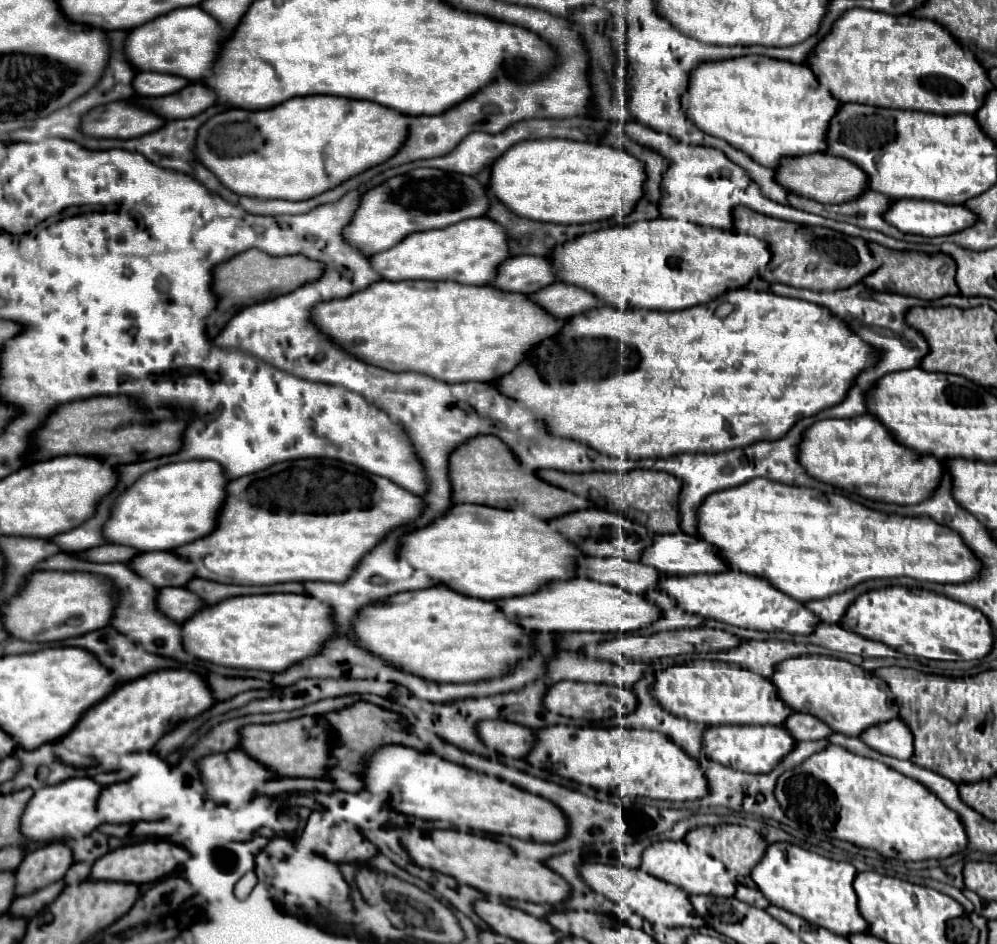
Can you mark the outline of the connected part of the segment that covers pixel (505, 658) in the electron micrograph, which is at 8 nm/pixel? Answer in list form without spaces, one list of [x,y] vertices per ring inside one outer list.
[[[443,586],[379,600],[379,604],[371,604],[355,616],[351,632],[363,648],[371,648],[383,660],[439,682],[475,682],[501,676],[531,648],[527,630],[497,612],[489,602],[459,596]]]

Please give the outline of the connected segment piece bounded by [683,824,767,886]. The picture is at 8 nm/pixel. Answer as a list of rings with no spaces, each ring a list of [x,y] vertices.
[[[737,824],[699,826],[699,828],[693,828],[691,832],[687,832],[687,836],[683,840],[689,846],[695,846],[697,850],[707,852],[711,858],[723,862],[723,866],[727,868],[731,880],[737,882],[737,884],[747,884],[747,886],[753,884],[753,880],[749,878],[751,868],[761,860],[765,848],[767,848],[767,840],[759,832],[755,832],[755,830],[747,828],[747,826],[737,826]]]

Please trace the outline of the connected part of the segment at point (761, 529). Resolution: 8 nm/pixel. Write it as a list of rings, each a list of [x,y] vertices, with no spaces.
[[[767,478],[749,480],[739,488],[727,488],[707,496],[697,512],[697,536],[703,536],[703,540],[719,548],[719,556],[727,560],[729,570],[759,576],[779,592],[799,598],[801,602],[827,598],[873,578],[909,576],[923,582],[957,584],[977,578],[981,570],[981,562],[963,544],[961,536],[935,524],[931,518],[883,514],[841,494],[823,494],[811,488],[775,484]]]

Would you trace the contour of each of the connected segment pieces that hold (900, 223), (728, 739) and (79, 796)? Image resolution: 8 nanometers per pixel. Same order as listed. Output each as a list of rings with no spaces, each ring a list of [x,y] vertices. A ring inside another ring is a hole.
[[[895,200],[883,212],[883,220],[907,234],[941,236],[971,226],[975,214],[965,206],[939,204],[931,200]]]
[[[713,726],[703,732],[703,754],[709,760],[715,760],[723,766],[751,772],[751,774],[765,774],[775,768],[775,764],[791,752],[795,740],[787,734],[783,726]]]
[[[69,778],[55,786],[45,786],[37,790],[21,816],[21,826],[19,826],[21,834],[27,840],[37,840],[37,842],[57,842],[57,840],[65,842],[71,838],[83,838],[91,834],[101,824],[95,812],[99,790],[101,786],[91,778]]]

